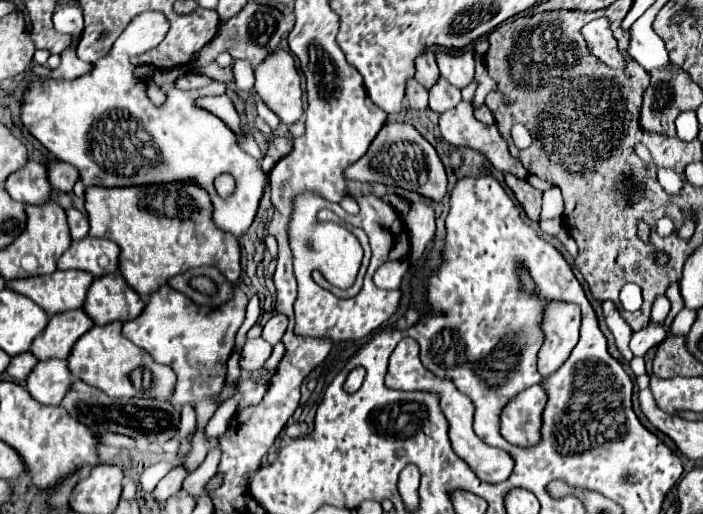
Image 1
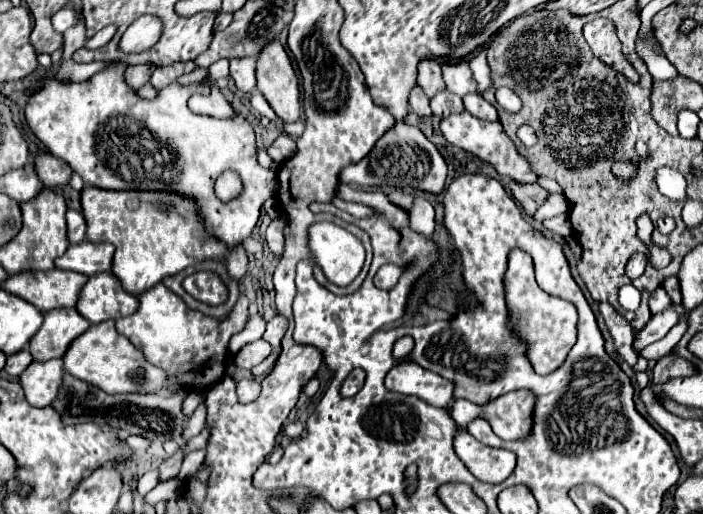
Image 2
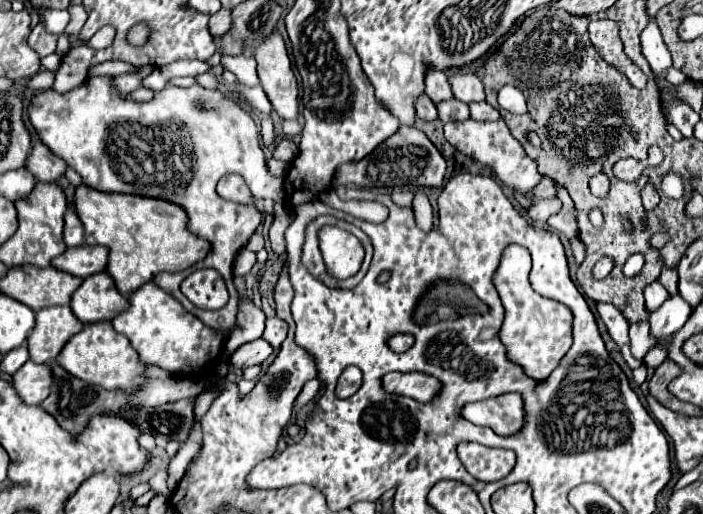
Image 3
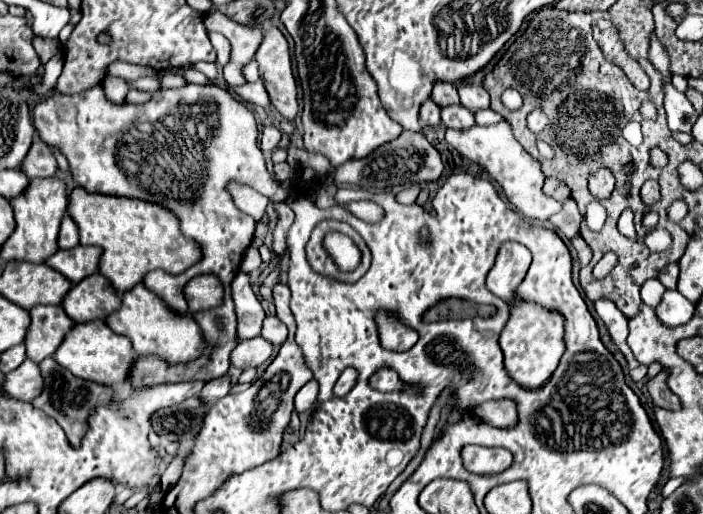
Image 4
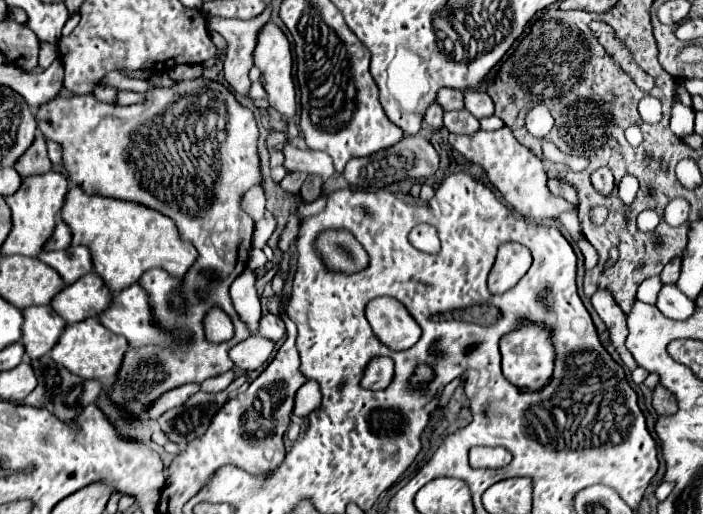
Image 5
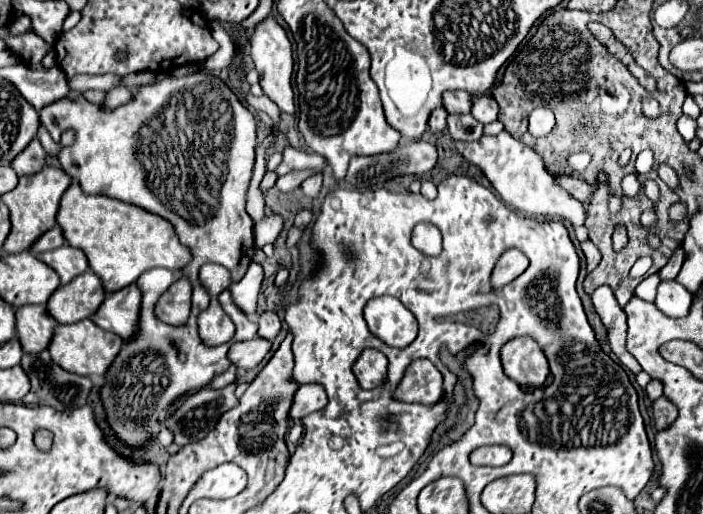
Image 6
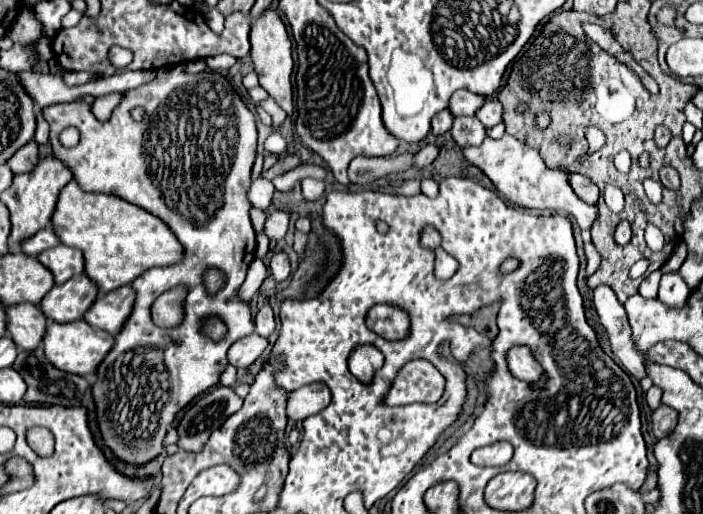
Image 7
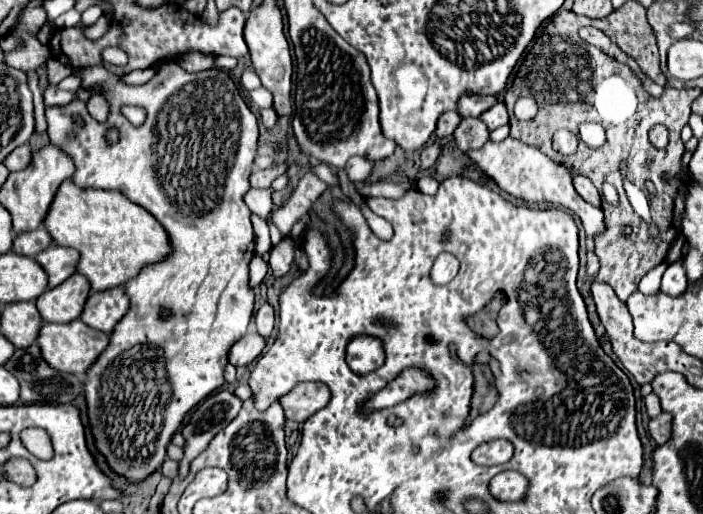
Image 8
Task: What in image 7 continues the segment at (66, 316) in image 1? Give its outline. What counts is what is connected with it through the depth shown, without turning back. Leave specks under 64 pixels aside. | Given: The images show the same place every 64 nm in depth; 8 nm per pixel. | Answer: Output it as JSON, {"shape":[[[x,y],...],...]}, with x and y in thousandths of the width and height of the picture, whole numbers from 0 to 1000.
{"shape":[[[26,591],[11,599],[14,634],[11,650],[20,654],[20,665],[28,681],[48,681],[68,634],[68,619],[60,611],[60,603],[51,591]]]}

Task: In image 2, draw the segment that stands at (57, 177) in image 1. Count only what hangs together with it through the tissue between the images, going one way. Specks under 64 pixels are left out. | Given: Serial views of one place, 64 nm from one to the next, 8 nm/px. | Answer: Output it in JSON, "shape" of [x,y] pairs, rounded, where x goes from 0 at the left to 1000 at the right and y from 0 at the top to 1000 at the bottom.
{"shape":[[[57,296],[48,307],[48,323],[54,323],[54,342],[60,342],[60,350],[65,354],[68,366],[94,362],[105,335],[91,311],[83,311],[68,296]]]}

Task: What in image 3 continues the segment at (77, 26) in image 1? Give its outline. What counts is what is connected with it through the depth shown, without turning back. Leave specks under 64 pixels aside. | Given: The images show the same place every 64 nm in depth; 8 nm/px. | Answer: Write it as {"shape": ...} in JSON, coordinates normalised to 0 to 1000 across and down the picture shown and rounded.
{"shape":[[[63,19],[57,39],[65,47],[65,58],[74,66],[88,66],[100,43],[97,19]]]}

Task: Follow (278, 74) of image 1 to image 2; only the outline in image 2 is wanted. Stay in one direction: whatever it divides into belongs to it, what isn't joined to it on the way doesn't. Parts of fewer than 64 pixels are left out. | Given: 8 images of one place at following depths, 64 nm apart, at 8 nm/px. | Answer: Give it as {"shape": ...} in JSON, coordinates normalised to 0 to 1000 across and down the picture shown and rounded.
{"shape":[[[395,78],[384,82],[367,109],[364,171],[381,195],[401,237],[427,230],[427,175],[413,109]]]}

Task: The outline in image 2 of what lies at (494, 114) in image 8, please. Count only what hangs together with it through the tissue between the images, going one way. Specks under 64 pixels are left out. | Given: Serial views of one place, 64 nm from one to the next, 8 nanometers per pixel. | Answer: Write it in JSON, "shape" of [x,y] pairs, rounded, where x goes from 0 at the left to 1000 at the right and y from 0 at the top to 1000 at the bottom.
{"shape":[[[666,117],[654,121],[632,121],[629,125],[629,152],[637,175],[646,175],[646,183],[660,187],[666,179],[677,179],[677,156],[671,152],[671,136],[666,128]]]}

